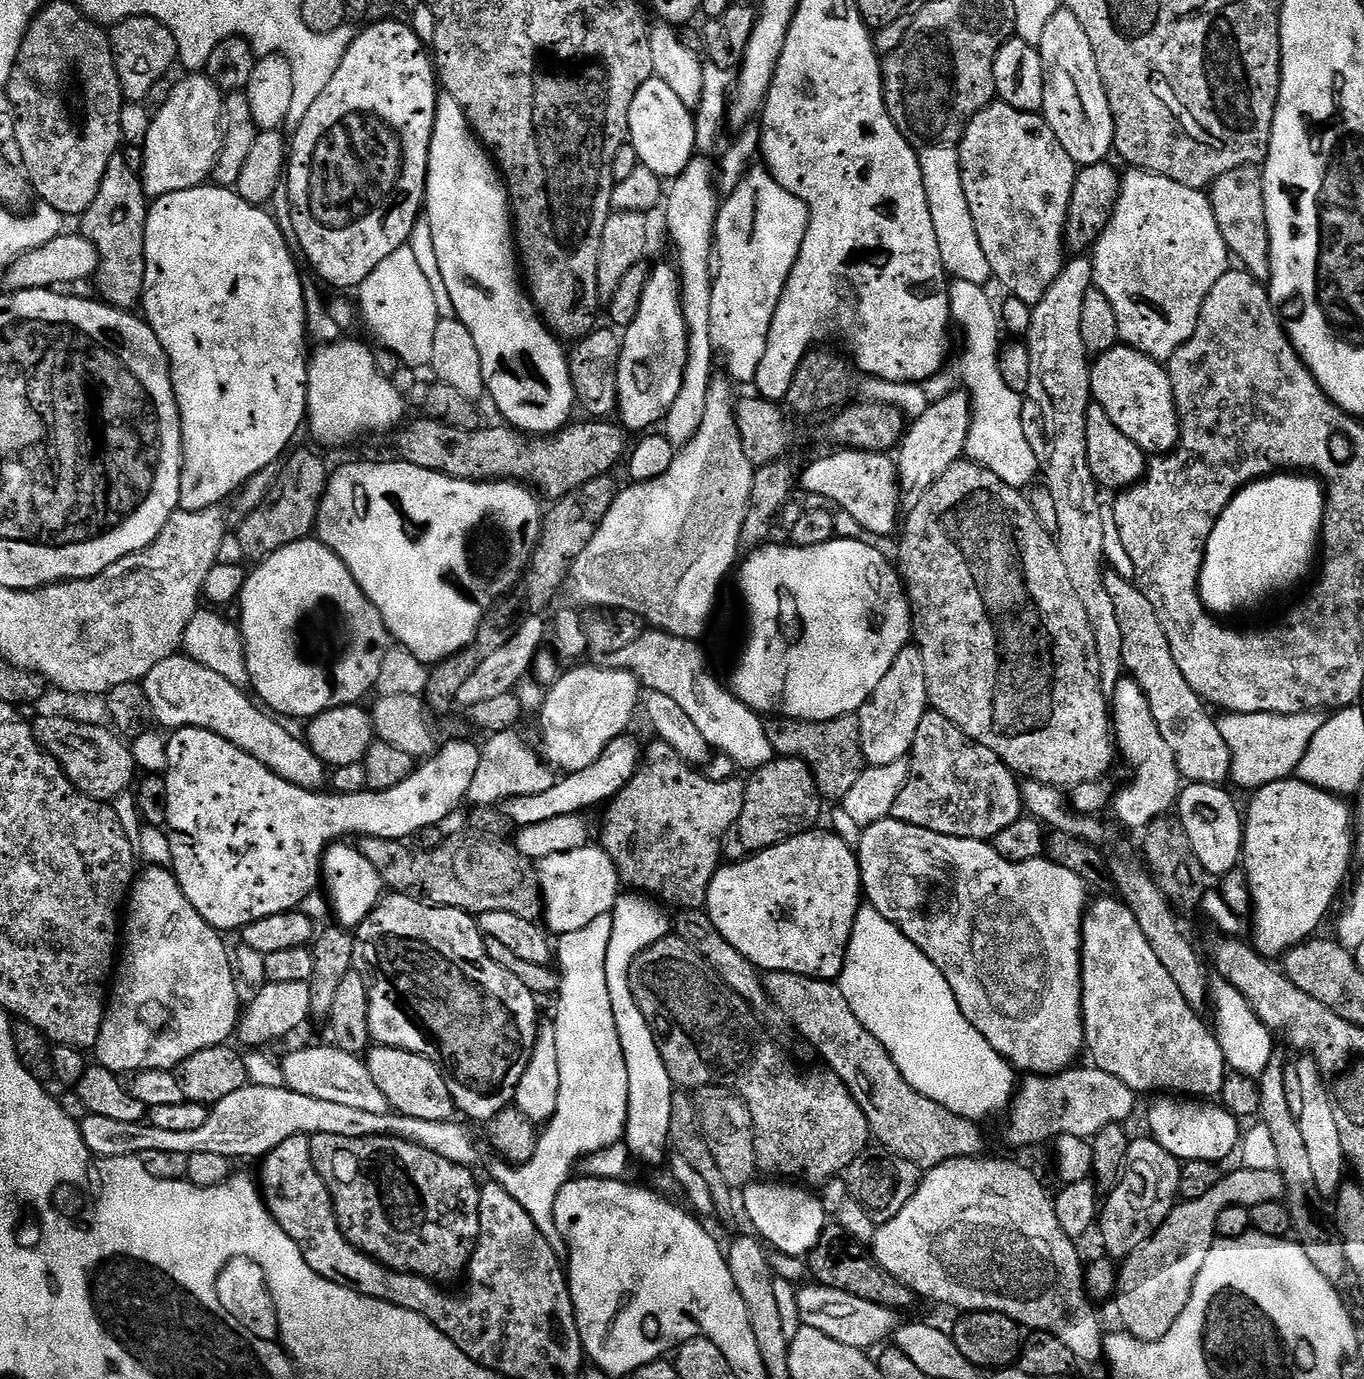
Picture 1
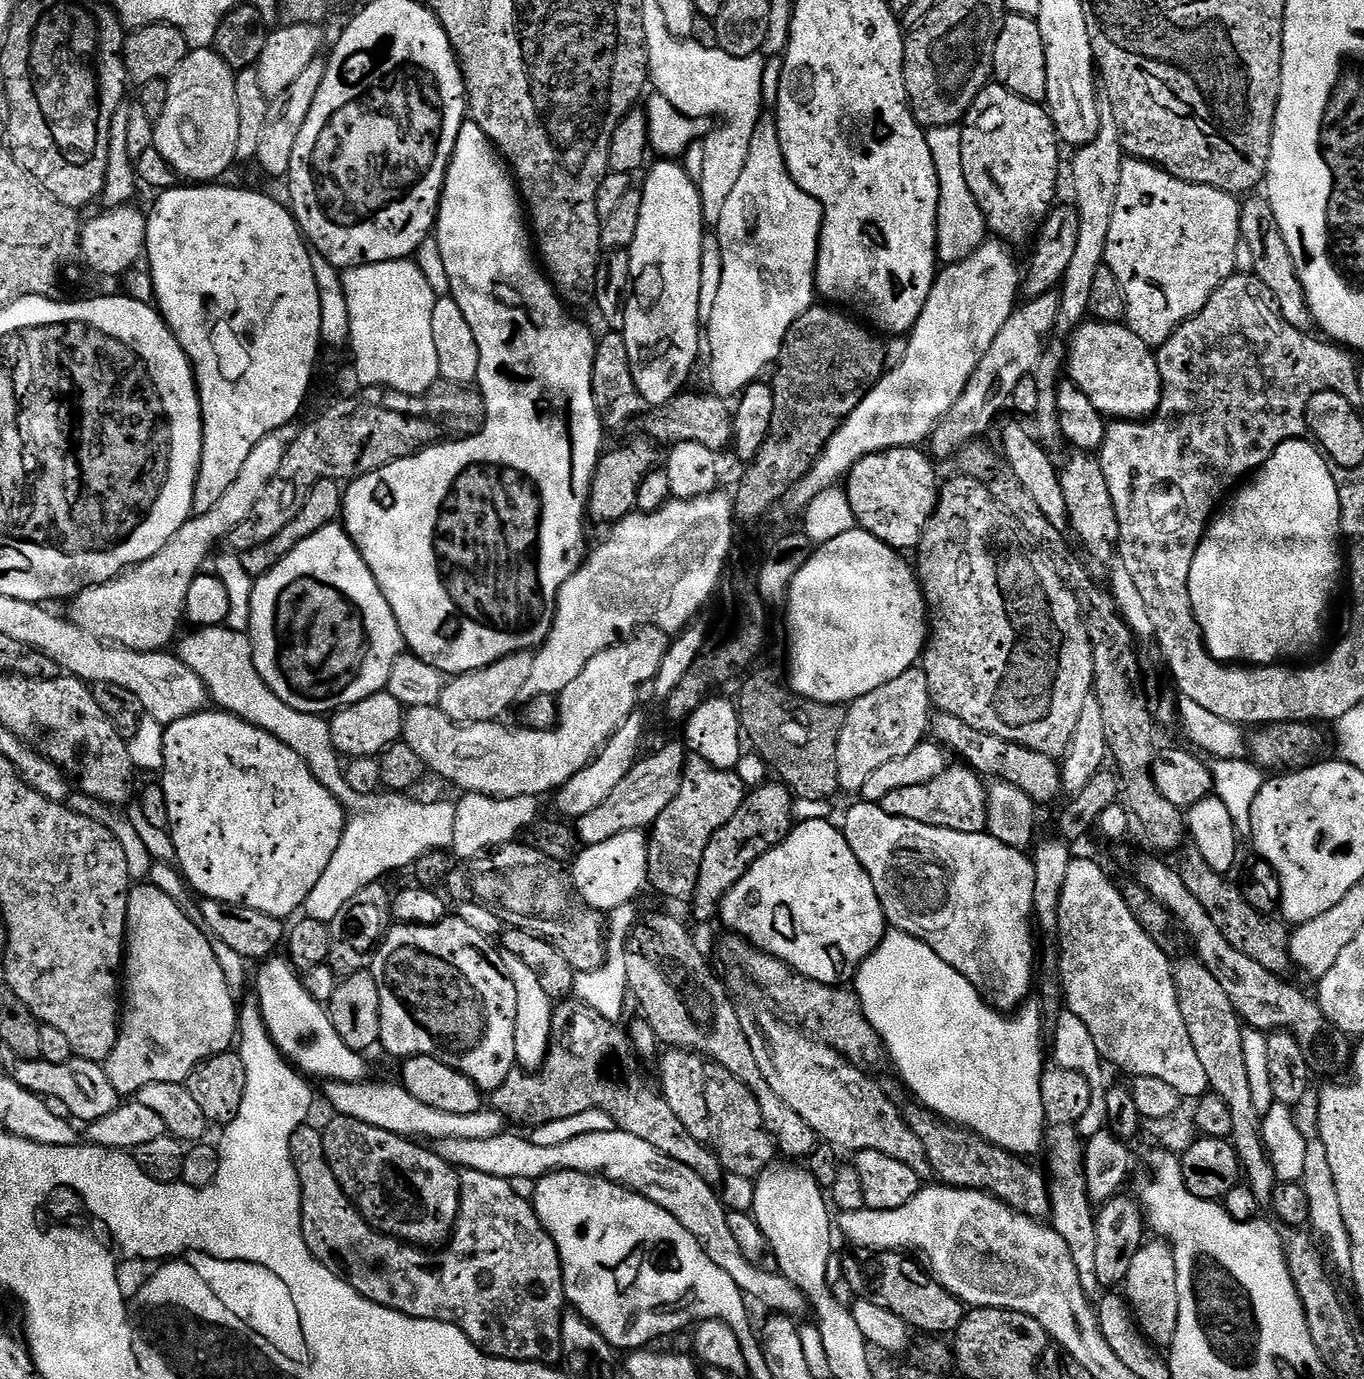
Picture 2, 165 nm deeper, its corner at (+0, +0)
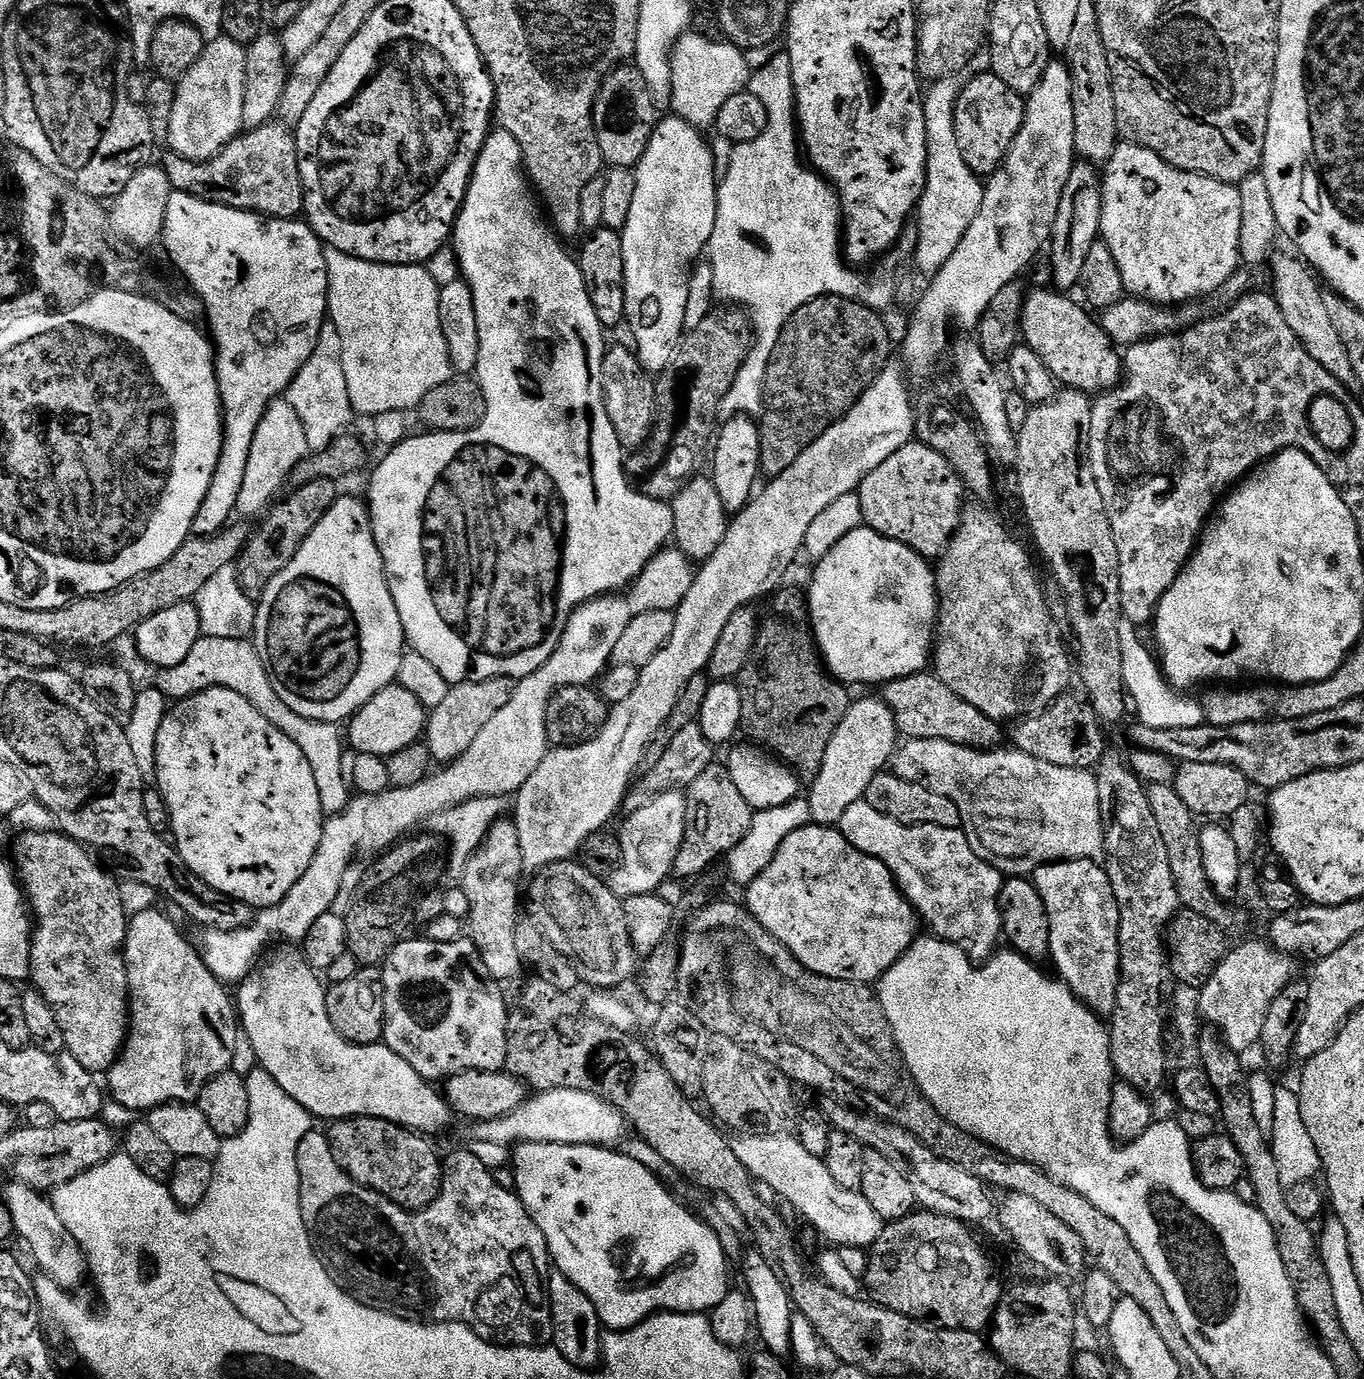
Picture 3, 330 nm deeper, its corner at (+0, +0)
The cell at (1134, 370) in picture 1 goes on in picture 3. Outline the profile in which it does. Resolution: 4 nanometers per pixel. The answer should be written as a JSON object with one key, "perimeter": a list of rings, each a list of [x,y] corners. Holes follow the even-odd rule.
{"perimeter":[[[1029,291],[1025,295],[1024,313],[1020,319],[1023,343],[1046,362],[1052,377],[1064,388],[1103,394],[1116,387],[1122,379],[1122,356],[1105,335],[1103,323],[1097,317],[1095,320],[1092,317],[1095,315],[1083,303],[1075,304],[1071,295],[1051,291]]]}

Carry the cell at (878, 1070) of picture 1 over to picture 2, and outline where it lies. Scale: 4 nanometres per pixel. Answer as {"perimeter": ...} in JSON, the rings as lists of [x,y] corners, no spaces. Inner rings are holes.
{"perimeter":[[[915,1106],[906,1112],[910,1130],[922,1142],[928,1155],[935,1179],[941,1185],[953,1188],[979,1188],[997,1196],[1003,1204],[1008,1204],[1016,1212],[1028,1216],[1031,1220],[1043,1221],[1051,1213],[1052,1204],[1048,1201],[1048,1180],[1043,1171],[1035,1172],[1027,1159],[994,1146],[989,1140],[983,1140],[966,1128],[953,1126],[923,1106]]]}

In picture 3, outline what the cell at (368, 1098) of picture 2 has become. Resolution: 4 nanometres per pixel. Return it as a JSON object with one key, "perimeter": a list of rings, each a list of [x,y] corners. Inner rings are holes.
{"perimeter":[[[555,1088],[549,1092],[536,1092],[523,1106],[502,1118],[481,1120],[471,1125],[472,1136],[480,1144],[594,1144],[616,1146],[625,1139],[624,1115],[594,1094],[582,1090]]]}

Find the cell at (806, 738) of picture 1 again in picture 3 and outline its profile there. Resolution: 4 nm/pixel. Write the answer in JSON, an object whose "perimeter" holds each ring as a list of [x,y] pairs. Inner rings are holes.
{"perimeter":[[[777,591],[767,601],[768,609],[759,617],[760,631],[756,634],[752,656],[738,677],[742,696],[741,722],[743,731],[748,731],[749,741],[783,760],[801,777],[811,778],[818,774],[822,758],[826,758],[826,746],[830,746],[834,730],[838,730],[842,718],[846,718],[846,710],[851,706],[853,697],[848,696],[849,689],[828,671],[817,649],[805,597],[801,593],[799,596],[796,592],[784,591]]]}

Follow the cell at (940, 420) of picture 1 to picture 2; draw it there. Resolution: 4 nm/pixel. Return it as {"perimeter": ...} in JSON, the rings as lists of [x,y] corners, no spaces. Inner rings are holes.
{"perimeter":[[[1053,290],[1033,300],[1025,299],[1013,308],[1010,318],[1006,318],[1006,326],[998,330],[998,335],[980,364],[976,366],[966,388],[960,398],[952,406],[947,416],[934,427],[928,440],[931,455],[937,460],[951,459],[968,443],[986,433],[996,416],[1004,406],[1009,405],[1014,387],[1023,377],[1031,375],[1045,351],[1045,340],[1057,331],[1058,310],[1060,309],[1059,291]]]}

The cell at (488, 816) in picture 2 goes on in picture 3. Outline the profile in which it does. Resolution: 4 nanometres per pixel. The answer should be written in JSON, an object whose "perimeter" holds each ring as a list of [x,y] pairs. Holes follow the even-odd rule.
{"perimeter":[[[501,818],[488,831],[488,837],[480,844],[479,850],[473,854],[462,873],[462,887],[470,902],[470,914],[466,921],[467,935],[478,950],[482,962],[486,962],[489,977],[505,989],[514,987],[516,983],[519,985],[526,976],[524,963],[522,958],[518,958],[514,943],[516,925],[522,916],[520,875],[525,875],[525,872],[522,846],[518,842],[515,823],[511,819]]]}

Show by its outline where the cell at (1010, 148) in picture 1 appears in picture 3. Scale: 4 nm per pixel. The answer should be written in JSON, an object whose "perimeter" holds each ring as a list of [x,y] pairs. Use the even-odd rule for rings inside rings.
{"perimeter":[[[976,74],[971,79],[960,91],[956,109],[952,112],[954,134],[958,138],[958,150],[962,150],[962,158],[966,158],[966,166],[970,166],[977,176],[987,178],[1000,167],[1008,147],[1024,124],[1026,100],[997,76]]]}

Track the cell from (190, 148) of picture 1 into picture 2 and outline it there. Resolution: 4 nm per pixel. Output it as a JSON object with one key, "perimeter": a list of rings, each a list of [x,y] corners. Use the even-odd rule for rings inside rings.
{"perimeter":[[[194,48],[168,79],[166,110],[156,125],[155,148],[162,158],[176,171],[177,177],[188,182],[216,182],[231,164],[237,163],[238,154],[238,94],[234,91],[236,73],[212,48]]]}

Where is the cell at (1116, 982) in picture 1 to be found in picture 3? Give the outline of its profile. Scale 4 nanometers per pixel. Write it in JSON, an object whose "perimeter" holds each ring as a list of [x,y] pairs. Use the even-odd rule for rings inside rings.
{"perimeter":[[[1058,860],[1037,868],[1034,883],[1049,915],[1049,957],[1060,971],[1057,972],[1059,979],[1093,1012],[1111,1013],[1120,985],[1120,915],[1108,873],[1095,860]]]}

